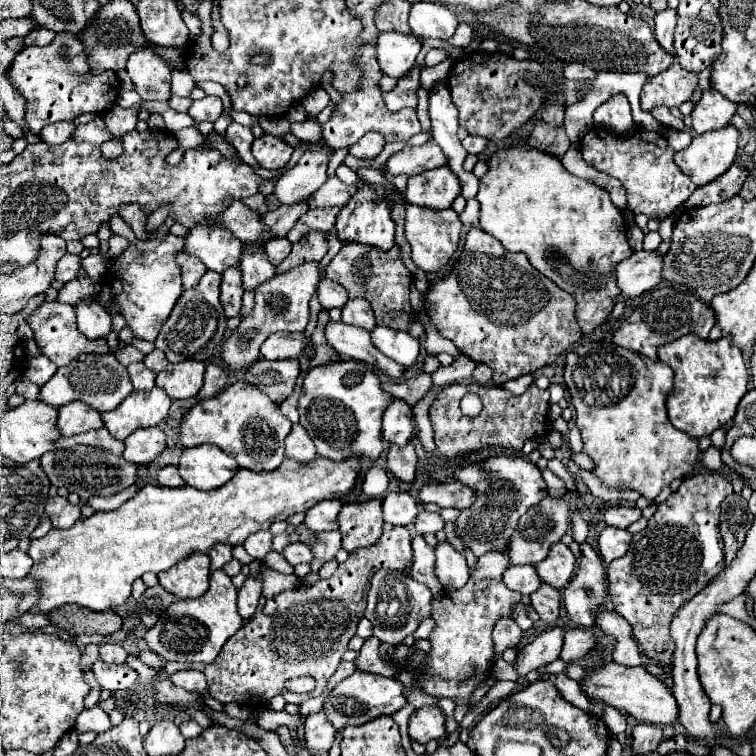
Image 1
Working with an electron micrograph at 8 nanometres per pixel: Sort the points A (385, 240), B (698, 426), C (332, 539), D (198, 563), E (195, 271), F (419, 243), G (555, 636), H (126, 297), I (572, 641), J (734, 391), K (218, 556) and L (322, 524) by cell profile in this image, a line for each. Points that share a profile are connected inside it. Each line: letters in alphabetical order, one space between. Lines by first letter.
A
B J
C
D
E
F
G
H
I
K
L

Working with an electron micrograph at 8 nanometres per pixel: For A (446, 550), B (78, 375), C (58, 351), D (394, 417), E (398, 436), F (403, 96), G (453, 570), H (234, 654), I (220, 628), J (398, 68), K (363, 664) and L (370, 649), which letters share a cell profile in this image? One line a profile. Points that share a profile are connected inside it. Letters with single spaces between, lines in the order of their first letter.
A G
B
C
D E
F
H
I
J
K L

